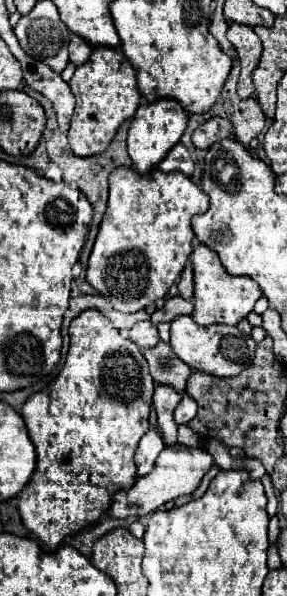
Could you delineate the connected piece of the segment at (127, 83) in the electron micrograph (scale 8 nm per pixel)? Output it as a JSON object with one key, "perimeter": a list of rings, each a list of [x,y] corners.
{"perimeter":[[[97,47],[89,61],[75,69],[73,79],[69,81],[71,91],[77,99],[77,107],[71,119],[71,129],[67,133],[69,145],[75,155],[91,157],[103,153],[111,143],[115,131],[125,119],[131,119],[141,103],[141,93],[137,89],[135,71],[119,49]]]}

